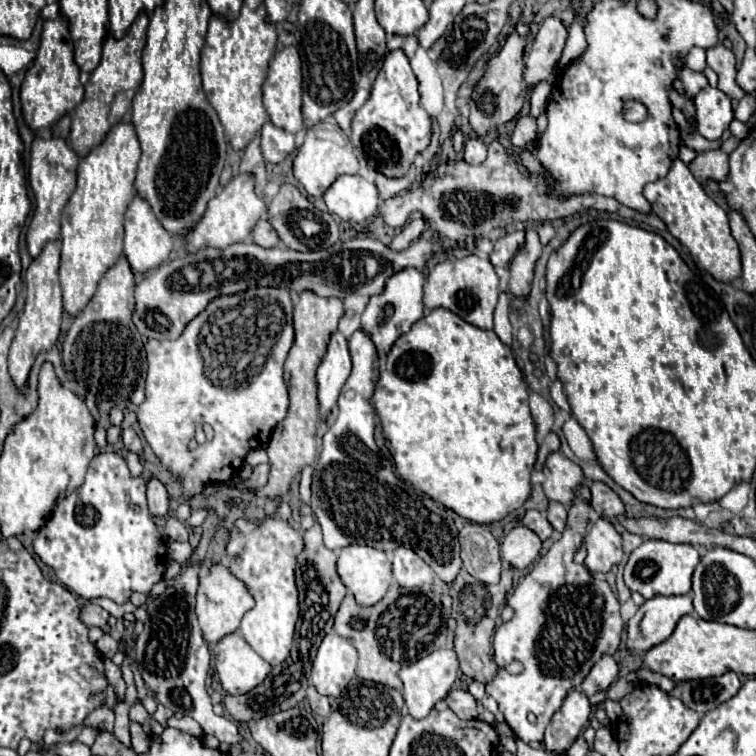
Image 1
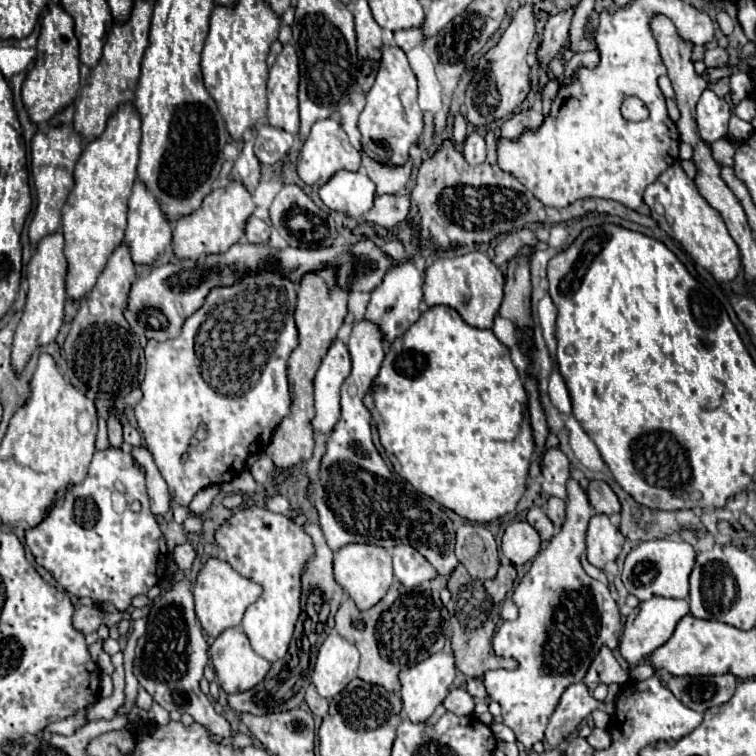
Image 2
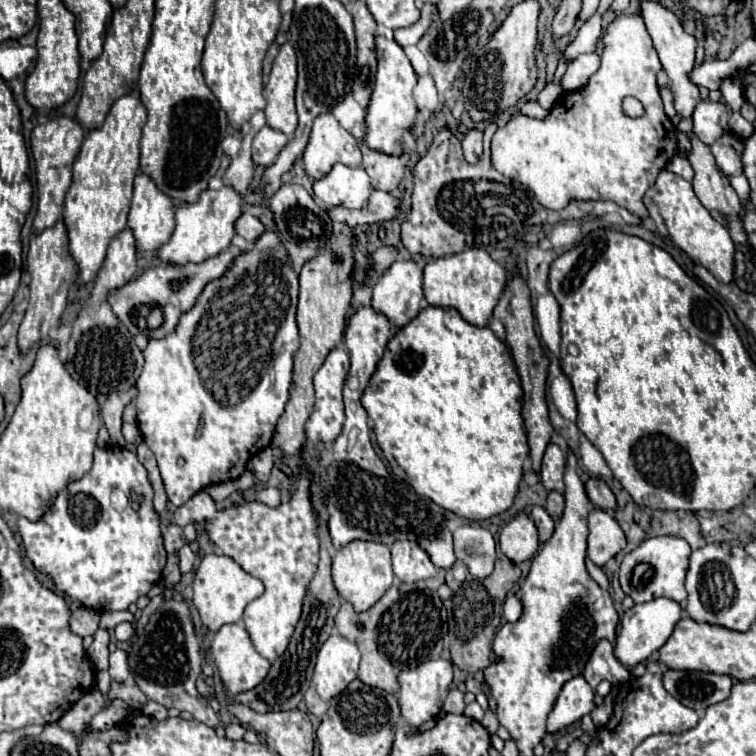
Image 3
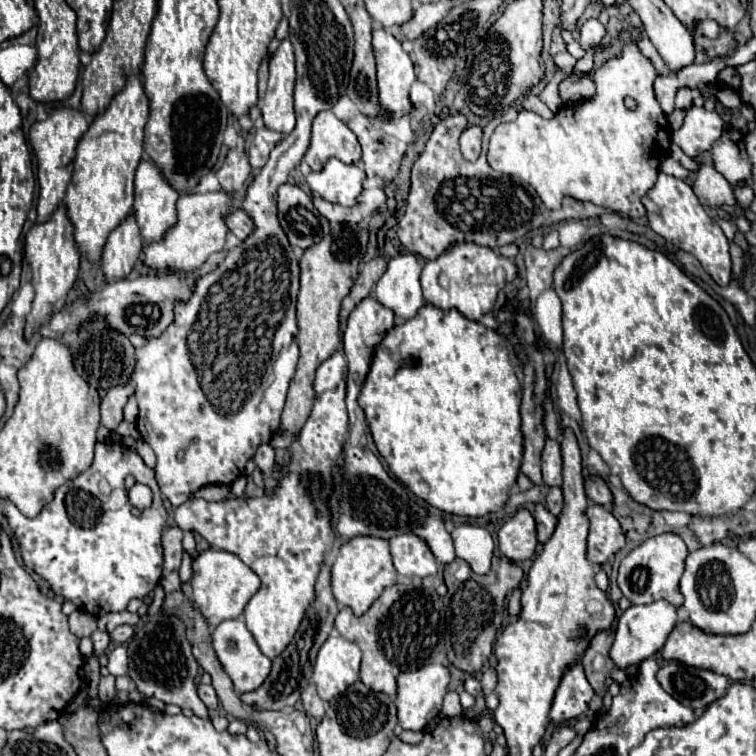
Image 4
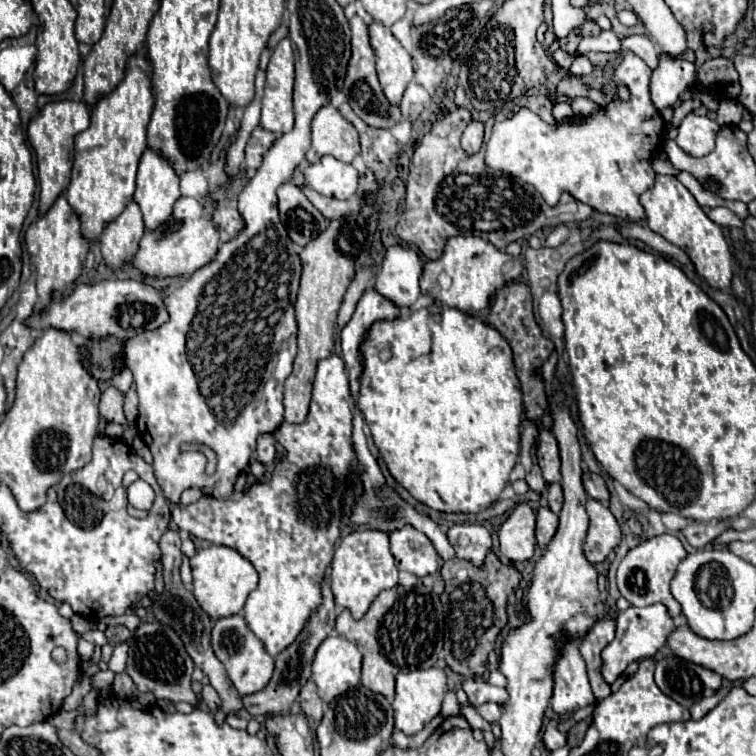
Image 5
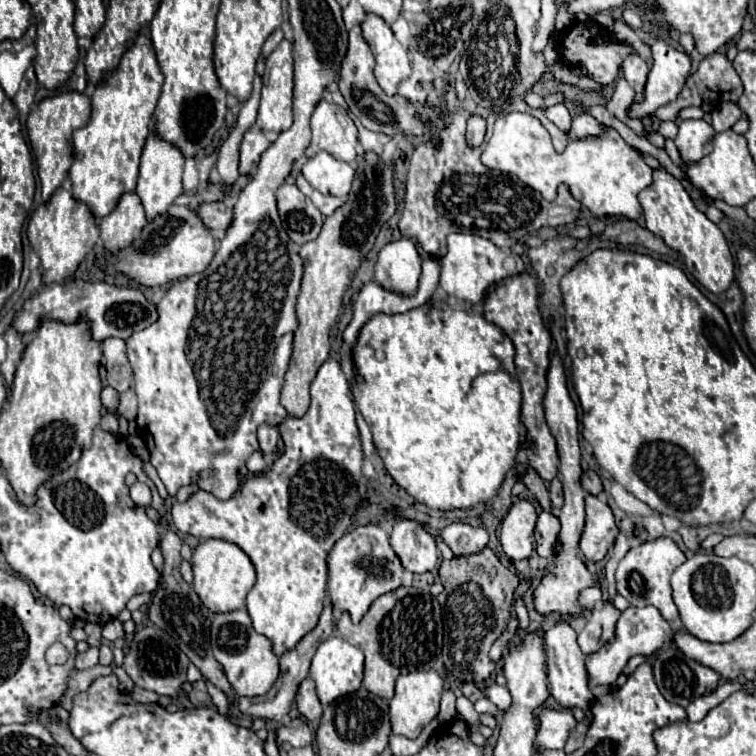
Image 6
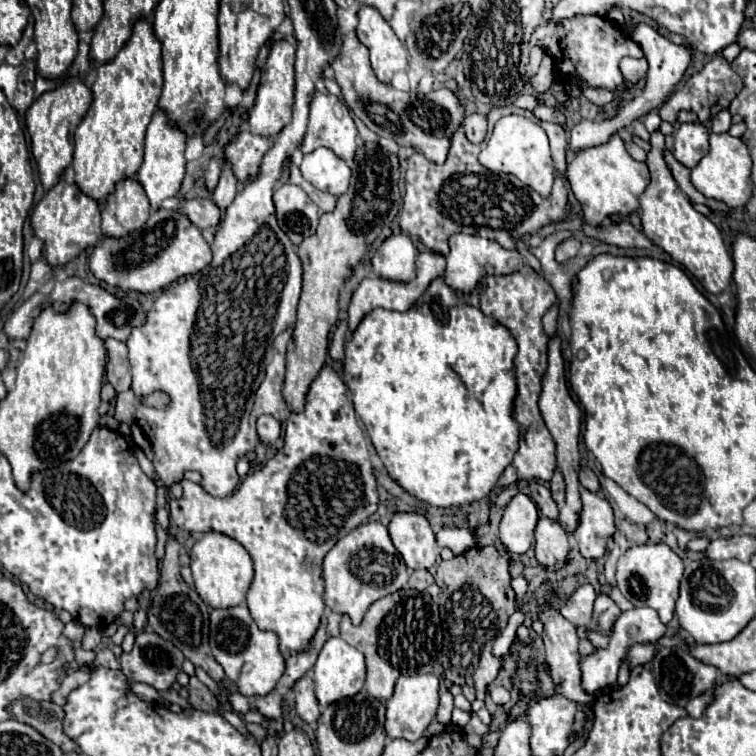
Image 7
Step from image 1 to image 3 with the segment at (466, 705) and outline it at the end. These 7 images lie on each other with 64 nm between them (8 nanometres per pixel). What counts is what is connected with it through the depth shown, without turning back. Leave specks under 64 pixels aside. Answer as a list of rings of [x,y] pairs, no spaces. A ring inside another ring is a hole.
[[[450,690],[448,698],[444,700],[444,712],[446,714],[462,714],[464,712],[464,694],[460,690]]]

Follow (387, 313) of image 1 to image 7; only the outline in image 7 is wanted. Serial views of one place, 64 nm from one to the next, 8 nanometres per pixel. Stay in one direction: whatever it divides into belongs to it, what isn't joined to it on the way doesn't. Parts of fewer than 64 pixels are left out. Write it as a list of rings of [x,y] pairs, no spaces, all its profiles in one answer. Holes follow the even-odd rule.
[[[406,234],[388,236],[372,256],[372,268],[382,278],[392,278],[396,282],[408,282],[416,274],[416,248]]]

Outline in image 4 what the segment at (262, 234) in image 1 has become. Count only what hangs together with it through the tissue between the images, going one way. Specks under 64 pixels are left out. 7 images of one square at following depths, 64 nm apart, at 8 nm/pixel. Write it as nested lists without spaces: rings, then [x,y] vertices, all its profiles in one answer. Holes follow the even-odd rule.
[[[236,208],[230,214],[224,216],[224,222],[228,226],[230,232],[234,232],[234,236],[238,236],[240,240],[244,240],[250,232],[252,232],[252,220],[248,218],[248,214],[244,214],[244,210]]]

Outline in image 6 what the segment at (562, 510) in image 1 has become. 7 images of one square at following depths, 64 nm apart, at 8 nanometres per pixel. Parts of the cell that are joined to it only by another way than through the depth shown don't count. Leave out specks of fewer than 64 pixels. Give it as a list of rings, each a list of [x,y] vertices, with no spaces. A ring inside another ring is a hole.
[[[554,478],[554,480],[550,482],[550,500],[552,500],[554,510],[558,512],[558,510],[562,508],[562,504],[564,504],[564,496],[562,496],[562,482],[560,482],[560,478]]]

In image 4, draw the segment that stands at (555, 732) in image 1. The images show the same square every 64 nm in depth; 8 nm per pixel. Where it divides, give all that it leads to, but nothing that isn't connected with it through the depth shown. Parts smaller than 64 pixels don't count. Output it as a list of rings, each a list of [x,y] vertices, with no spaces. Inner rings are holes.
[[[582,664],[568,666],[556,690],[550,718],[554,722],[564,722],[584,714],[588,710],[588,702],[592,700],[592,696],[594,696],[594,690],[586,680]]]

